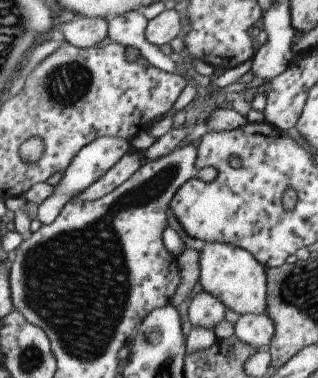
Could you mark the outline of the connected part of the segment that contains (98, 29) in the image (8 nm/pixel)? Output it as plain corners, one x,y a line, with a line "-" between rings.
81,17
59,26
63,39
70,45
86,49
95,47
106,36
106,22
101,17

